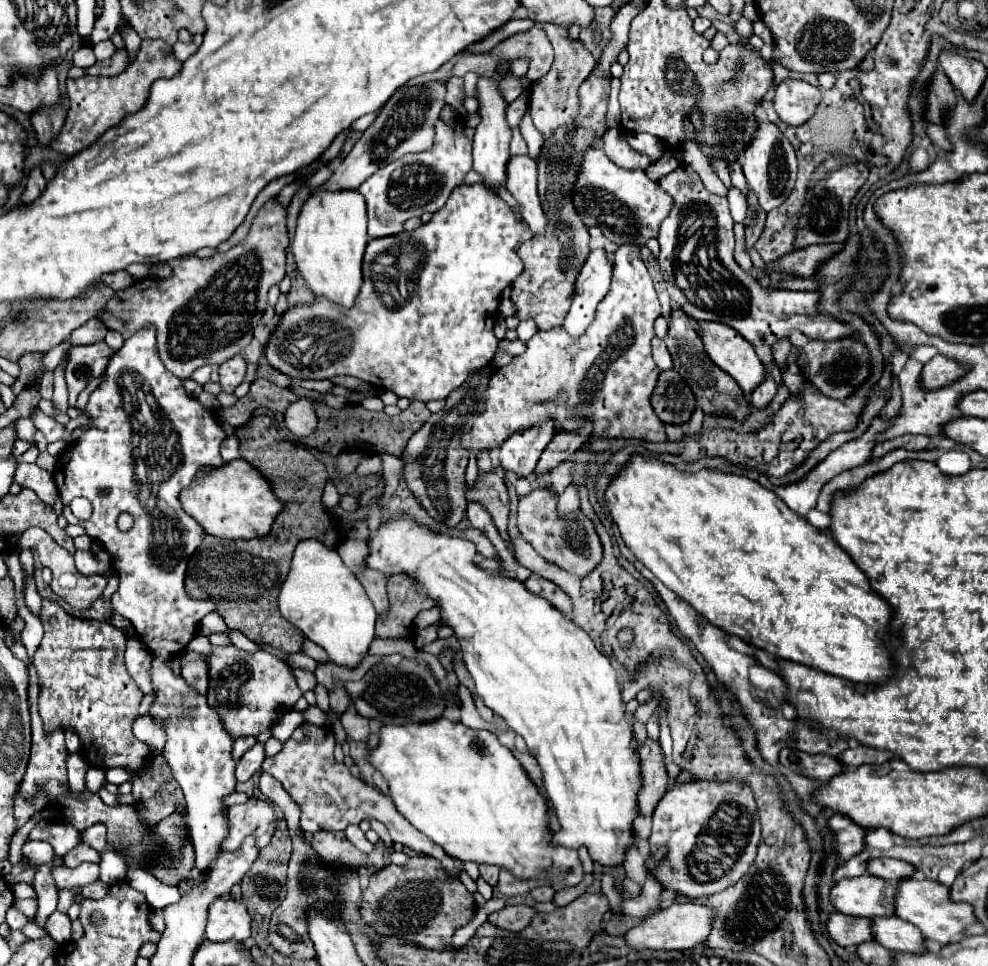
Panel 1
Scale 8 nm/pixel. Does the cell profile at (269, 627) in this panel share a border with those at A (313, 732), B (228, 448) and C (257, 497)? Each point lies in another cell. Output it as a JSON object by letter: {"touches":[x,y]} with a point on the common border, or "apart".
{"A":"apart","B":{"touches":[239,444]},"C":{"touches":[274,495]}}

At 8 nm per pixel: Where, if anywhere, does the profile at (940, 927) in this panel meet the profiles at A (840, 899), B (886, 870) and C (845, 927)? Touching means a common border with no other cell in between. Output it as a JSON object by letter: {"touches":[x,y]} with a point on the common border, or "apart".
{"A":{"touches":[893,901]},"B":{"touches":[902,879]},"C":"apart"}

